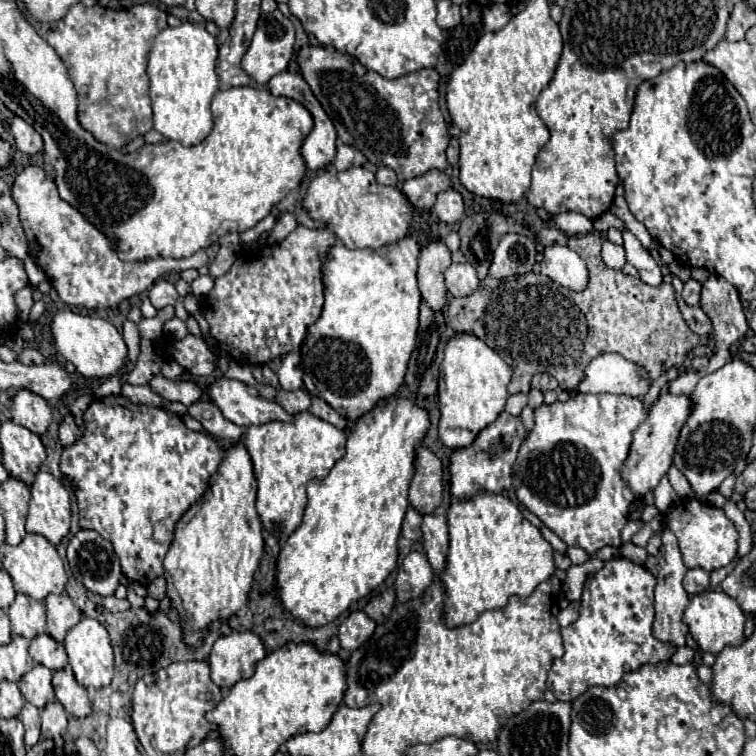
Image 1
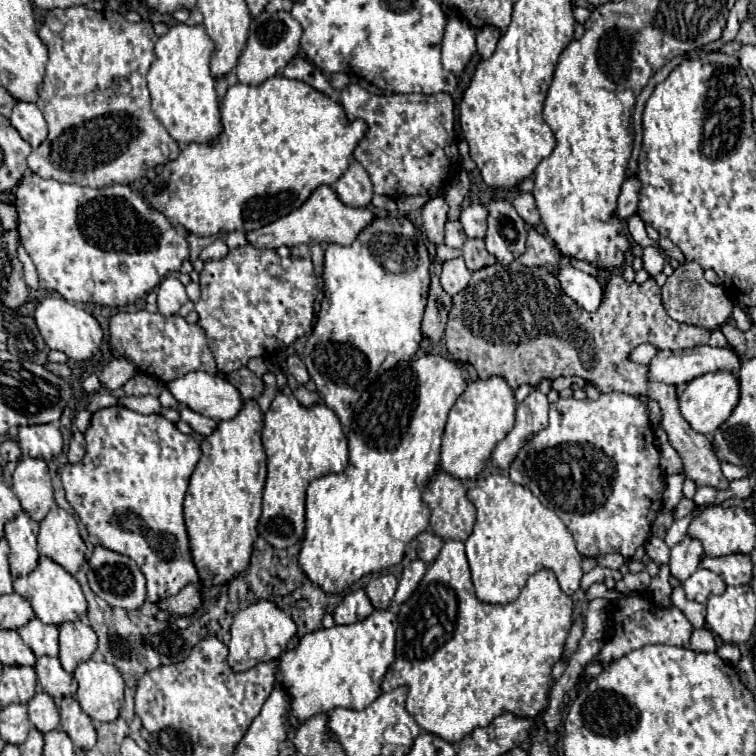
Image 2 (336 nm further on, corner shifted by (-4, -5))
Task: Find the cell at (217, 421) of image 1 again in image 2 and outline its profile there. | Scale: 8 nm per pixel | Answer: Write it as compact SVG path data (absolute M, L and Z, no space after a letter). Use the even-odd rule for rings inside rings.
M180 408L180 420L186 422L194 432L198 432L202 436L212 434L212 430L216 428L216 422L212 418L202 416L202 414L198 414L198 412L190 410L190 408Z

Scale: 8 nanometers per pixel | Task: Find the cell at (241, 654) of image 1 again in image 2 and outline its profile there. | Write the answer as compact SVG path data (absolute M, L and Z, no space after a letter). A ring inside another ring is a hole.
M258 600L258 602L254 602L254 604L250 604L248 608L240 610L240 612L236 614L236 618L234 618L234 624L232 624L232 628L230 628L230 636L232 636L232 638L230 638L230 644L228 644L228 648L230 648L228 664L232 666L232 670L244 672L244 670L256 666L258 662L274 660L274 658L278 658L278 656L286 650L286 646L288 646L288 642L290 642L290 638L292 638L294 634L296 634L296 624L294 624L294 620L292 620L282 608L278 608L276 602L272 602L272 600ZM258 630L260 630L260 634L262 634L262 640L266 640L266 654L264 654L262 658L254 658L254 656L252 656L252 636L254 636Z

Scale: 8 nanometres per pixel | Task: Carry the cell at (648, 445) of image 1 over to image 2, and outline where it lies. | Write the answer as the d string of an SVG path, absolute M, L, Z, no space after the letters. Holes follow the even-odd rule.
M716 370L716 372L708 372L704 376L694 378L686 386L684 394L680 396L680 412L686 418L686 422L692 424L696 432L712 434L716 432L716 428L720 428L720 424L724 424L724 420L728 420L738 400L740 400L740 384L736 380L736 374L730 370Z

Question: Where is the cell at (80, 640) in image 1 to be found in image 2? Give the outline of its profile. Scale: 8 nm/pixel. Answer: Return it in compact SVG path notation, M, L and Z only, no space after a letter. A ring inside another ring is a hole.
M82 662L74 678L78 682L76 700L80 708L98 722L114 722L124 704L124 680L108 662Z

